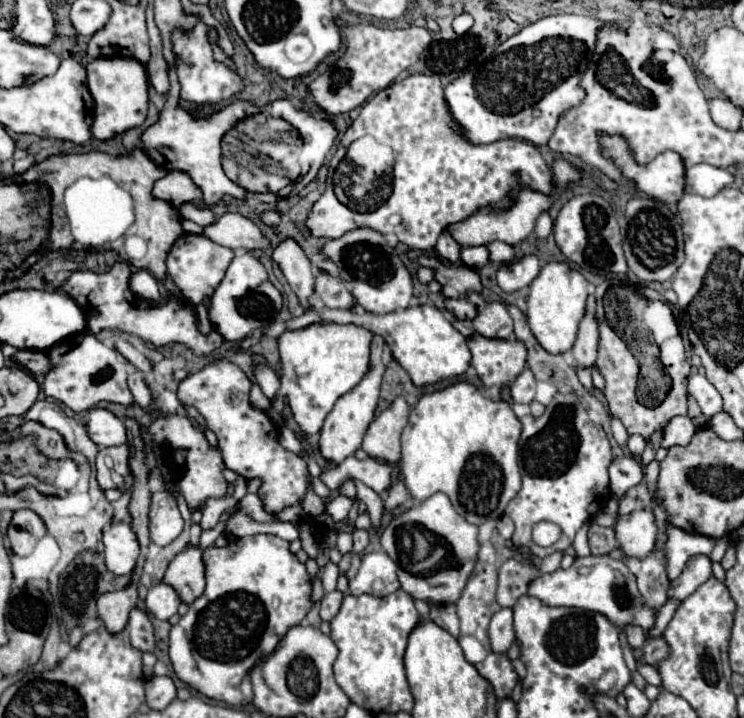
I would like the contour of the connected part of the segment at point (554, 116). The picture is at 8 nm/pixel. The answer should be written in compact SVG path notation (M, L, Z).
M576 14L540 18L502 42L482 68L446 84L446 106L460 124L462 136L470 144L492 144L504 138L522 138L534 146L548 144L558 118L584 98L578 82L602 26L606 26L602 20Z

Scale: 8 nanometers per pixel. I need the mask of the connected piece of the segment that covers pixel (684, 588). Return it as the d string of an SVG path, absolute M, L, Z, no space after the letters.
M692 556L688 562L686 562L686 568L684 572L670 582L670 588L668 588L668 594L678 598L678 600L684 600L688 598L700 584L704 584L708 578L712 576L712 560L710 556Z

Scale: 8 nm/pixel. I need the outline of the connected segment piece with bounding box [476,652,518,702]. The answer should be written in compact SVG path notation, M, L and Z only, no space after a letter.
M490 652L488 658L476 666L476 670L478 670L478 674L482 674L482 678L486 678L492 684L498 702L502 698L510 698L510 694L518 682L518 676L516 676L510 660L506 658L506 654Z

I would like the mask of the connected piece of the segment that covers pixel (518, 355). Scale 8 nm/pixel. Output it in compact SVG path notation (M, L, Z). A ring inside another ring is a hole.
M476 334L474 338L468 340L468 346L472 352L472 366L486 388L488 386L498 386L500 390L508 388L526 366L526 346L520 340L514 340L514 338L512 340L488 340Z

